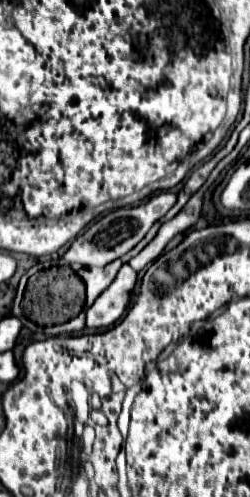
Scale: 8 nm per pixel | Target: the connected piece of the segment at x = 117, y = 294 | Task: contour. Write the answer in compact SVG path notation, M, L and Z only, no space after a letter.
M123 264L115 282L87 310L87 328L105 328L117 322L131 304L135 282L137 272L129 264Z

